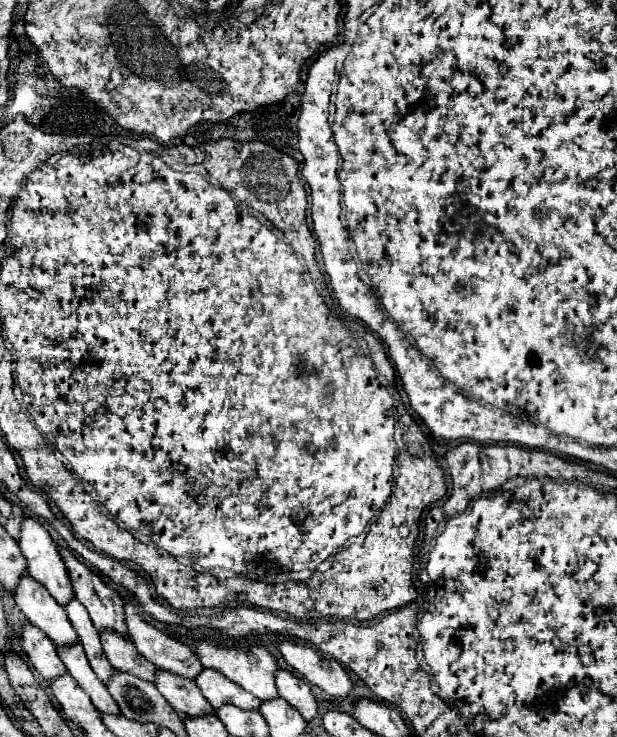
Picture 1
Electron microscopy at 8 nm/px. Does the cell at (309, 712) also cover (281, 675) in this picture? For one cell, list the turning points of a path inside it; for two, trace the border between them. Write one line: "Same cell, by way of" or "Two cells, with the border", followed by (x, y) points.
Same cell, by way of (300, 694)

